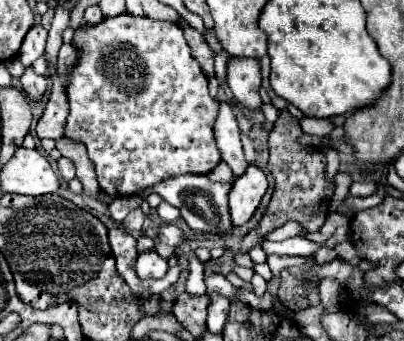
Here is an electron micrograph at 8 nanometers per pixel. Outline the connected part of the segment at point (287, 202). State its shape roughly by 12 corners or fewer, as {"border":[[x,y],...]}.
{"border":[[282,110],[270,132],[270,208],[244,236],[248,254],[296,220],[316,232],[328,216],[326,158],[298,144]]}

